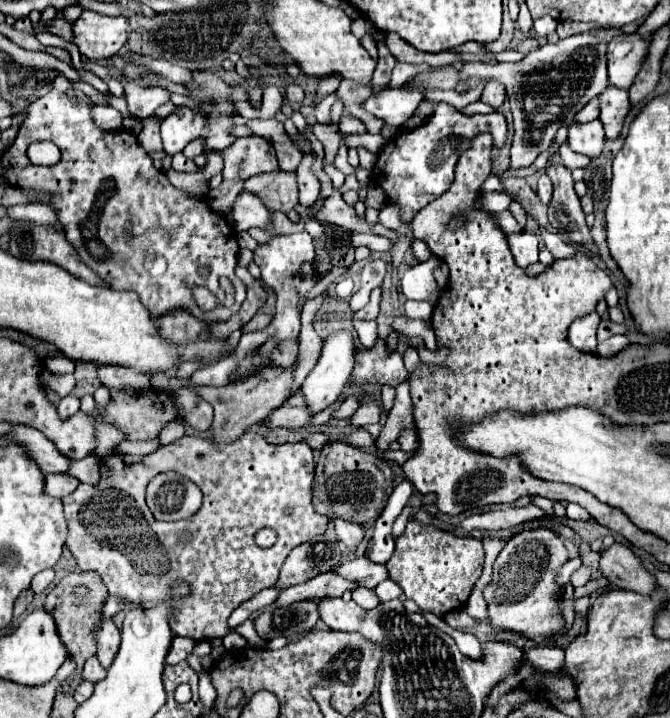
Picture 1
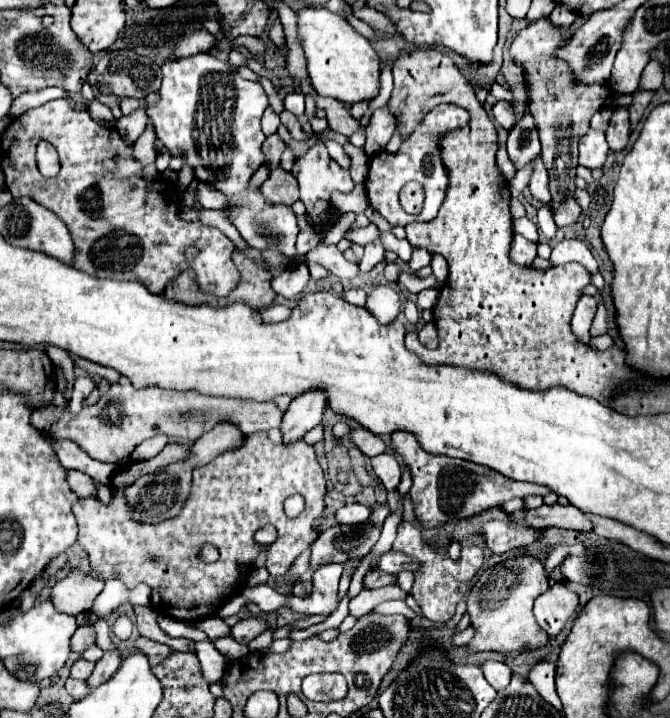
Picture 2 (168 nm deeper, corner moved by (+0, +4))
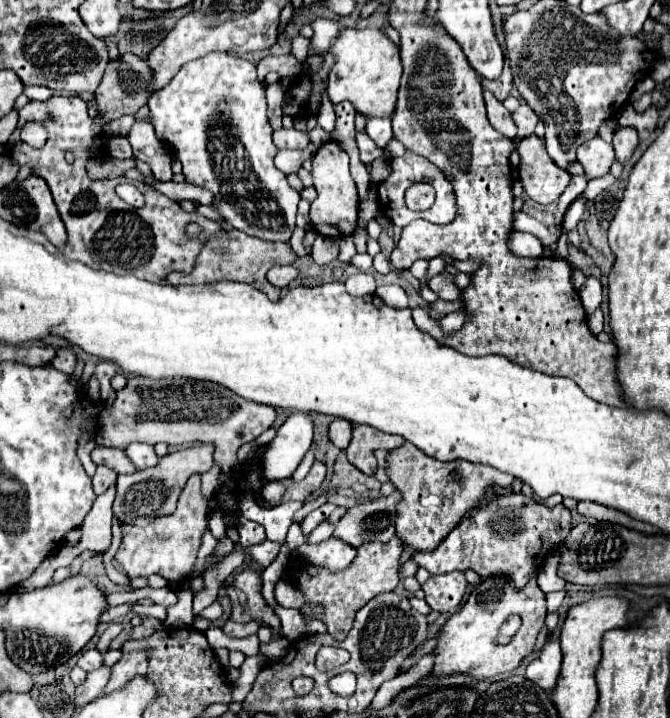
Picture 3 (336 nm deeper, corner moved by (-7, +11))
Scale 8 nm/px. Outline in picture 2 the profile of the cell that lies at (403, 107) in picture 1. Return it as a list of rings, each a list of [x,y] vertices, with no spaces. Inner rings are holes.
[[[387,105],[375,109],[373,115],[371,115],[371,121],[367,125],[367,143],[363,147],[365,153],[369,157],[373,157],[375,153],[383,151],[389,137],[395,131],[395,127],[397,127],[397,119],[395,119],[395,115],[391,115]]]

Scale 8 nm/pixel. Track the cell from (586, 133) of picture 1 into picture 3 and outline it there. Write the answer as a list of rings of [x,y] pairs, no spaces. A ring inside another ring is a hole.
[[[594,136],[578,148],[576,158],[582,164],[588,180],[600,178],[610,172],[610,166],[614,162],[614,148],[612,144],[604,142],[600,136]]]

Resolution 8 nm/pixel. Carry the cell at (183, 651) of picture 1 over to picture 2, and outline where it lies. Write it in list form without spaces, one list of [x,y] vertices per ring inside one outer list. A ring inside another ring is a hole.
[[[139,637],[139,639],[135,641],[133,649],[143,651],[143,653],[149,657],[151,665],[159,665],[159,663],[163,663],[163,659],[167,659],[167,655],[171,655],[171,651],[173,651],[169,645],[163,645],[163,643],[145,639],[145,637]]]

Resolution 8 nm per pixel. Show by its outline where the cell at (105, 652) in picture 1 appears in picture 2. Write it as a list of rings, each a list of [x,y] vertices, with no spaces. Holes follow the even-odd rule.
[[[119,649],[107,651],[107,653],[97,661],[95,671],[93,671],[91,677],[87,679],[87,683],[89,683],[91,687],[101,685],[103,681],[107,681],[107,679],[119,669],[119,665],[121,665],[121,651],[119,651]]]

